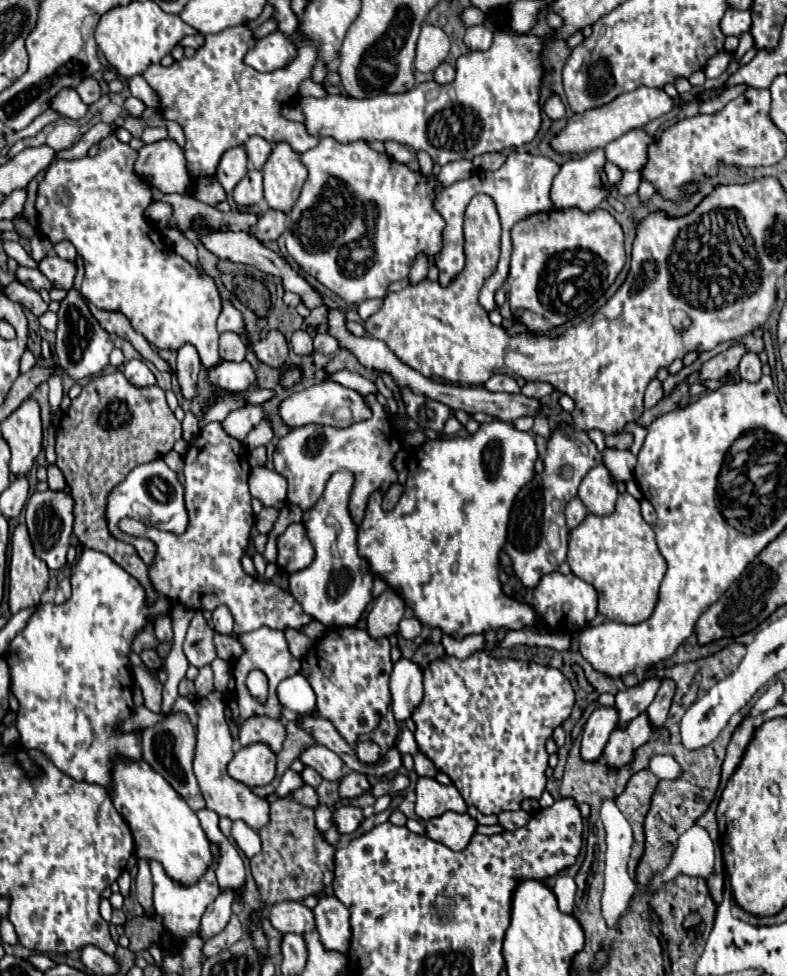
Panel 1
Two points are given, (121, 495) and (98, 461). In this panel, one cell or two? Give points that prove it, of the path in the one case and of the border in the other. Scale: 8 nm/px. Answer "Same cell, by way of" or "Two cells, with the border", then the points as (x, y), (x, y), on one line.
Two cells, with the border (136, 548), (132, 544), (118, 540), (110, 532), (106, 518), (107, 499), (110, 492), (120, 482), (123, 482), (136, 466), (162, 458)

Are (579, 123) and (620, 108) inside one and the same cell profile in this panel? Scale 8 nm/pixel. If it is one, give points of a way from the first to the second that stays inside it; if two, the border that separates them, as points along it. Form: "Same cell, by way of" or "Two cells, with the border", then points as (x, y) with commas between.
Same cell, by way of (599, 120)

